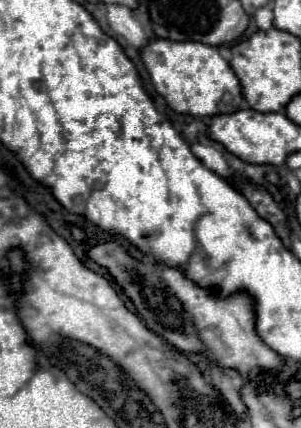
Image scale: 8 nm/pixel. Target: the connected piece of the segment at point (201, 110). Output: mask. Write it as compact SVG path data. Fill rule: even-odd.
M157 38L141 50L141 58L147 66L147 72L151 74L155 90L169 102L169 108L179 114L217 116L223 114L225 108L227 112L239 108L243 102L239 78L235 76L229 62L213 46L201 42L169 42ZM223 101L232 104L225 106Z

